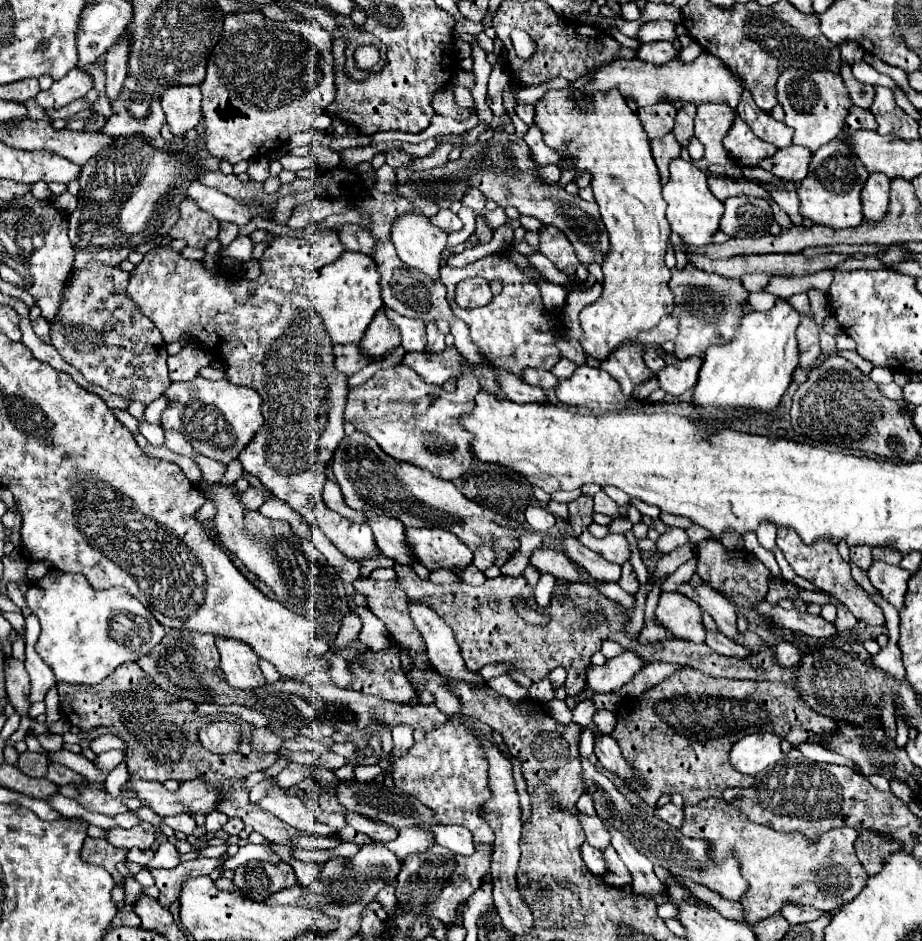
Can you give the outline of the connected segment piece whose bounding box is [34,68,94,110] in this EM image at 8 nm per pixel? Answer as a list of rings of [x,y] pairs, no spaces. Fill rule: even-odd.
[[[72,68],[62,80],[54,82],[50,90],[46,92],[38,92],[36,94],[36,104],[44,110],[52,110],[52,108],[62,108],[78,98],[84,98],[86,92],[94,86],[92,76],[84,70],[76,70]]]

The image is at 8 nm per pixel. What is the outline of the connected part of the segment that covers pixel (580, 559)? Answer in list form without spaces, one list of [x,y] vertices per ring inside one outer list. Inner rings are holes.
[[[572,536],[566,538],[566,552],[572,560],[582,564],[592,578],[596,578],[600,582],[620,582],[622,568],[618,564],[604,560],[596,552],[592,552],[586,546],[582,546],[580,542],[576,542]]]

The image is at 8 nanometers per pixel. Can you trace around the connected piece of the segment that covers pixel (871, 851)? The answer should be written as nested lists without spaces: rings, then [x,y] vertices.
[[[860,830],[860,840],[856,842],[856,854],[868,876],[874,876],[882,868],[882,860],[892,854],[894,846],[902,846],[898,840],[890,840],[884,834],[876,834],[872,830]]]

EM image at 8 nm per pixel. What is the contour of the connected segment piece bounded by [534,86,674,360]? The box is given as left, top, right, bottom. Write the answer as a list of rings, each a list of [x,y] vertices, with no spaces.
[[[550,88],[536,104],[534,124],[542,130],[542,140],[546,146],[556,150],[560,154],[558,168],[574,168],[576,176],[580,176],[584,170],[592,174],[590,186],[594,190],[596,204],[600,206],[600,216],[604,220],[604,226],[610,234],[610,252],[602,264],[604,270],[604,290],[602,296],[586,306],[580,312],[580,324],[584,330],[584,342],[582,348],[586,354],[602,360],[606,358],[618,344],[624,340],[634,340],[634,336],[640,330],[654,328],[662,316],[672,312],[674,296],[668,288],[670,282],[670,270],[664,266],[664,254],[668,246],[670,228],[664,216],[664,200],[662,200],[662,186],[660,186],[660,174],[652,160],[648,136],[640,124],[640,120],[634,116],[634,112],[626,106],[626,100],[620,92],[610,90],[606,94],[596,92],[590,98],[572,98],[574,88]]]

